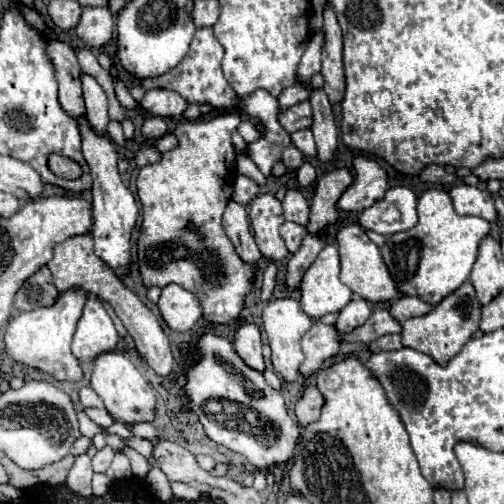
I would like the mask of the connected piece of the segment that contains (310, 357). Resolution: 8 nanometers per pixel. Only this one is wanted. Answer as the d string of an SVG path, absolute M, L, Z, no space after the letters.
M316 322L300 340L302 350L304 350L304 362L300 364L300 374L302 376L312 376L320 370L322 362L330 356L338 354L340 340L338 332L334 326Z

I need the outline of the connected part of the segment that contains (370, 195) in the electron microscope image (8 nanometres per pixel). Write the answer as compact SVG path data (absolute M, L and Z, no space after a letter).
M372 158L354 160L354 184L344 190L336 206L346 212L362 212L374 202L382 200L388 190L386 170Z

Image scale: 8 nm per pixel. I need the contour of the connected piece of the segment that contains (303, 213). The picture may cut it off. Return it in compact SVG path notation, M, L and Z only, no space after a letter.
M288 190L286 198L282 202L282 210L284 210L284 218L290 222L296 222L300 226L308 224L308 216L310 216L310 206L306 202L306 198L302 196L300 190Z

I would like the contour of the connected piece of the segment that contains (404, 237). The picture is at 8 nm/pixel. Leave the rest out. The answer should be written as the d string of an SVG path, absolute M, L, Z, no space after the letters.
M428 190L418 200L418 224L406 232L388 236L386 244L382 246L382 258L402 296L416 296L426 304L436 306L442 302L442 298L468 280L470 268L476 260L478 240L482 240L482 236L488 232L488 220L460 216L444 190Z

